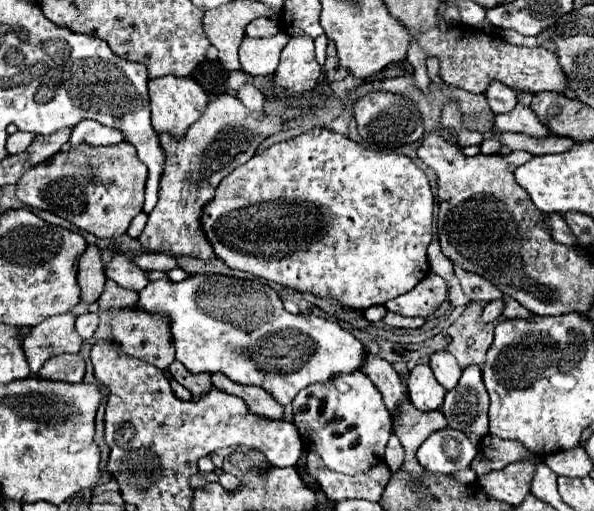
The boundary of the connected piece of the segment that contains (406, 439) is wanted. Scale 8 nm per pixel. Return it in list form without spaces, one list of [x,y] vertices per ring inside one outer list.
[[[411,402],[403,404],[403,410],[393,424],[393,432],[399,436],[399,440],[405,448],[405,460],[401,464],[401,470],[411,476],[411,480],[409,480],[411,490],[425,490],[421,484],[421,476],[427,474],[427,470],[417,464],[417,458],[415,458],[417,448],[425,442],[425,438],[429,434],[433,434],[435,430],[441,430],[445,426],[447,426],[447,420],[441,414],[441,410],[419,412]]]

